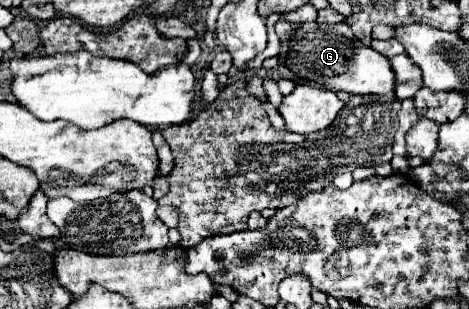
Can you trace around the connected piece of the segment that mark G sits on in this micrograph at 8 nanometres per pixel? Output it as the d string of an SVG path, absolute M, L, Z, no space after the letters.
M346 21L334 25L304 23L292 37L294 67L290 67L298 77L314 81L320 87L332 91L346 91L350 95L388 95L394 97L394 71L390 59L374 51L372 47L358 41Z

